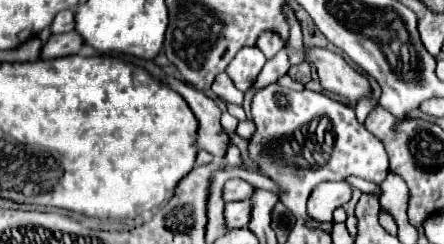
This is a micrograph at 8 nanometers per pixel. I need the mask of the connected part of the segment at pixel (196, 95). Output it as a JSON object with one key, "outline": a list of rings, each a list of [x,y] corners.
{"outline":[[[168,77],[166,83],[176,91],[180,93],[186,103],[190,105],[190,109],[194,111],[198,123],[200,123],[200,129],[198,129],[198,141],[196,145],[208,153],[212,153],[214,157],[220,157],[224,159],[226,157],[226,149],[228,145],[232,143],[230,135],[224,131],[224,127],[220,125],[220,117],[222,117],[222,111],[220,107],[216,105],[214,99],[210,99],[208,95],[204,95],[202,91],[194,89],[192,85],[180,81],[180,79],[174,79],[174,77]]]}

